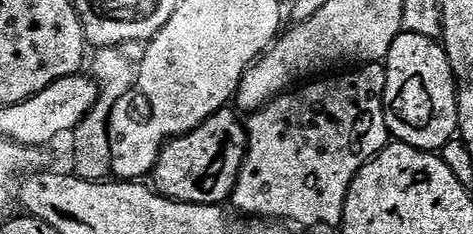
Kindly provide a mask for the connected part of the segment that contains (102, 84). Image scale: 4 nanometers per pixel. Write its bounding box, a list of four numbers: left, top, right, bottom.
[72,47,138,182]

